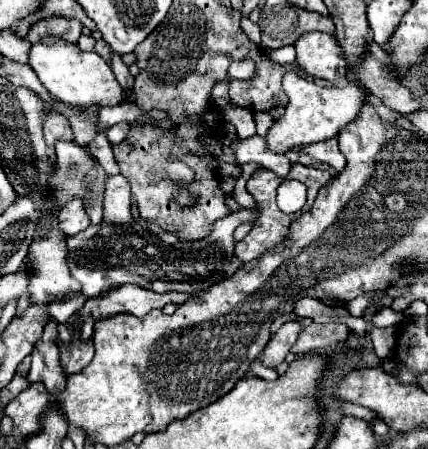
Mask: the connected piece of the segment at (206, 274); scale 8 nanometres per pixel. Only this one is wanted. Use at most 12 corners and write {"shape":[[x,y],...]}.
{"shape":[[231,211],[195,241],[163,243],[139,223],[99,223],[65,237],[75,295],[133,283],[203,293],[231,265]]}

